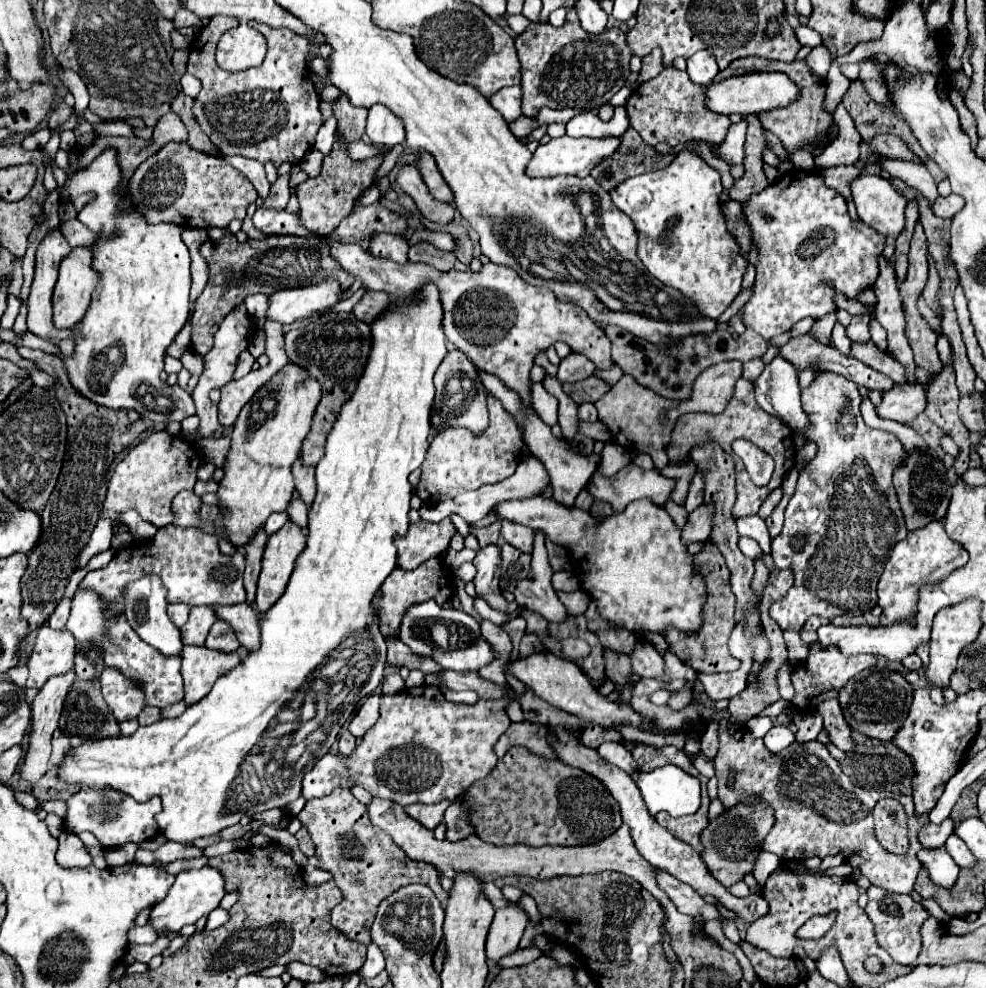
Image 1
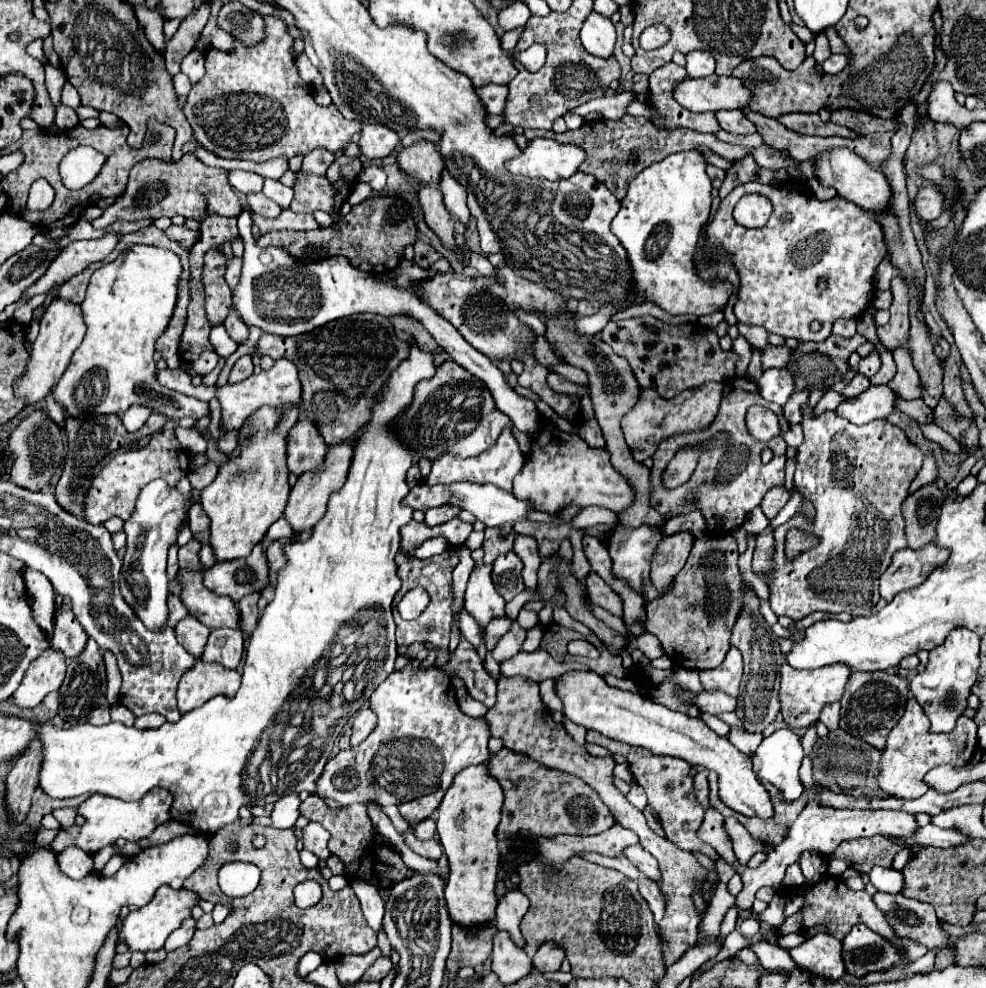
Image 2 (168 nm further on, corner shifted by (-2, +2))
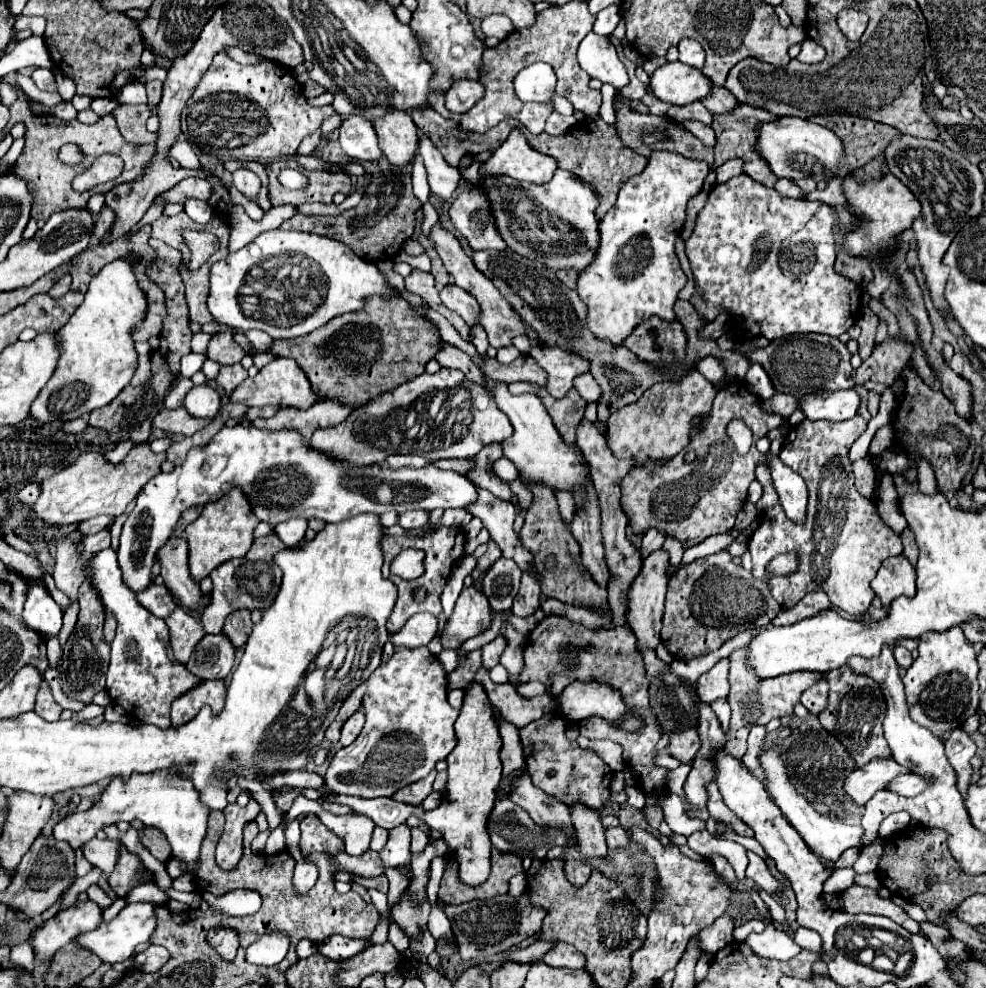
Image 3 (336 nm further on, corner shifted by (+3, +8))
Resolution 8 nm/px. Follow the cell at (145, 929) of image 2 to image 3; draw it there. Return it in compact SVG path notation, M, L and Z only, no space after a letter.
M130 903L118 913L116 919L112 919L110 923L102 921L96 931L80 935L76 941L82 947L96 953L104 963L120 963L120 961L130 959L134 955L134 949L140 943L148 943L154 929L156 929L156 905L154 903Z

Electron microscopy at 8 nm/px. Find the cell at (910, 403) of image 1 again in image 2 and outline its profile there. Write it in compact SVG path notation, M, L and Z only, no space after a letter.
M871 385L865 393L853 399L845 399L835 413L849 419L853 425L871 423L875 419L885 419L895 409L897 395L887 385Z

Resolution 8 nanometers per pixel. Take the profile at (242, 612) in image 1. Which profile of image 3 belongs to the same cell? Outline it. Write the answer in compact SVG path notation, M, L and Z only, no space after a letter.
M172 535L172 539L158 551L162 563L162 579L168 591L178 599L184 609L204 609L210 603L210 595L200 591L200 583L194 581L188 569L188 543Z

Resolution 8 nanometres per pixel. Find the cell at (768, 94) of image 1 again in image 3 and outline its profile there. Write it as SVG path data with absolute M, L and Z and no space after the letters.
M680 61L658 67L650 79L654 97L674 105L688 105L712 95L712 83L700 69Z

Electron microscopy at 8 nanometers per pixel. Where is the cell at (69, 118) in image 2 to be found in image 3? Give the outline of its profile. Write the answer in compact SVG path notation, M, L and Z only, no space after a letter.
M36 67L34 73L32 73L32 79L34 83L38 85L40 91L48 91L48 93L58 93L56 89L56 81L54 81L54 73L50 69L42 69L42 67Z

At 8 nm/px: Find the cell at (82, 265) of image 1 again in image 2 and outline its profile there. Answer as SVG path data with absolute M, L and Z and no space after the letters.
M55 299L47 307L47 313L43 315L41 331L39 331L39 337L35 339L35 343L31 345L31 353L29 353L29 361L25 365L25 371L13 383L15 397L23 399L23 407L31 407L31 405L37 405L37 403L45 401L49 391L55 387L55 383L65 373L73 351L83 341L83 335L85 335L85 325L83 325L81 307L71 305L63 299Z

